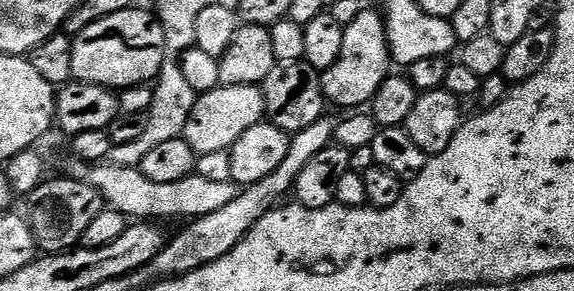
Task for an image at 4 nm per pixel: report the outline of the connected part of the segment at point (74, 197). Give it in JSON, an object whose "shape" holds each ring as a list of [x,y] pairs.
{"shape":[[[68,176],[50,177],[37,191],[28,195],[27,202],[29,227],[33,229],[38,247],[45,254],[64,254],[80,247],[85,233],[91,228],[91,222],[107,206],[104,196],[95,188],[91,188],[91,184]]]}

